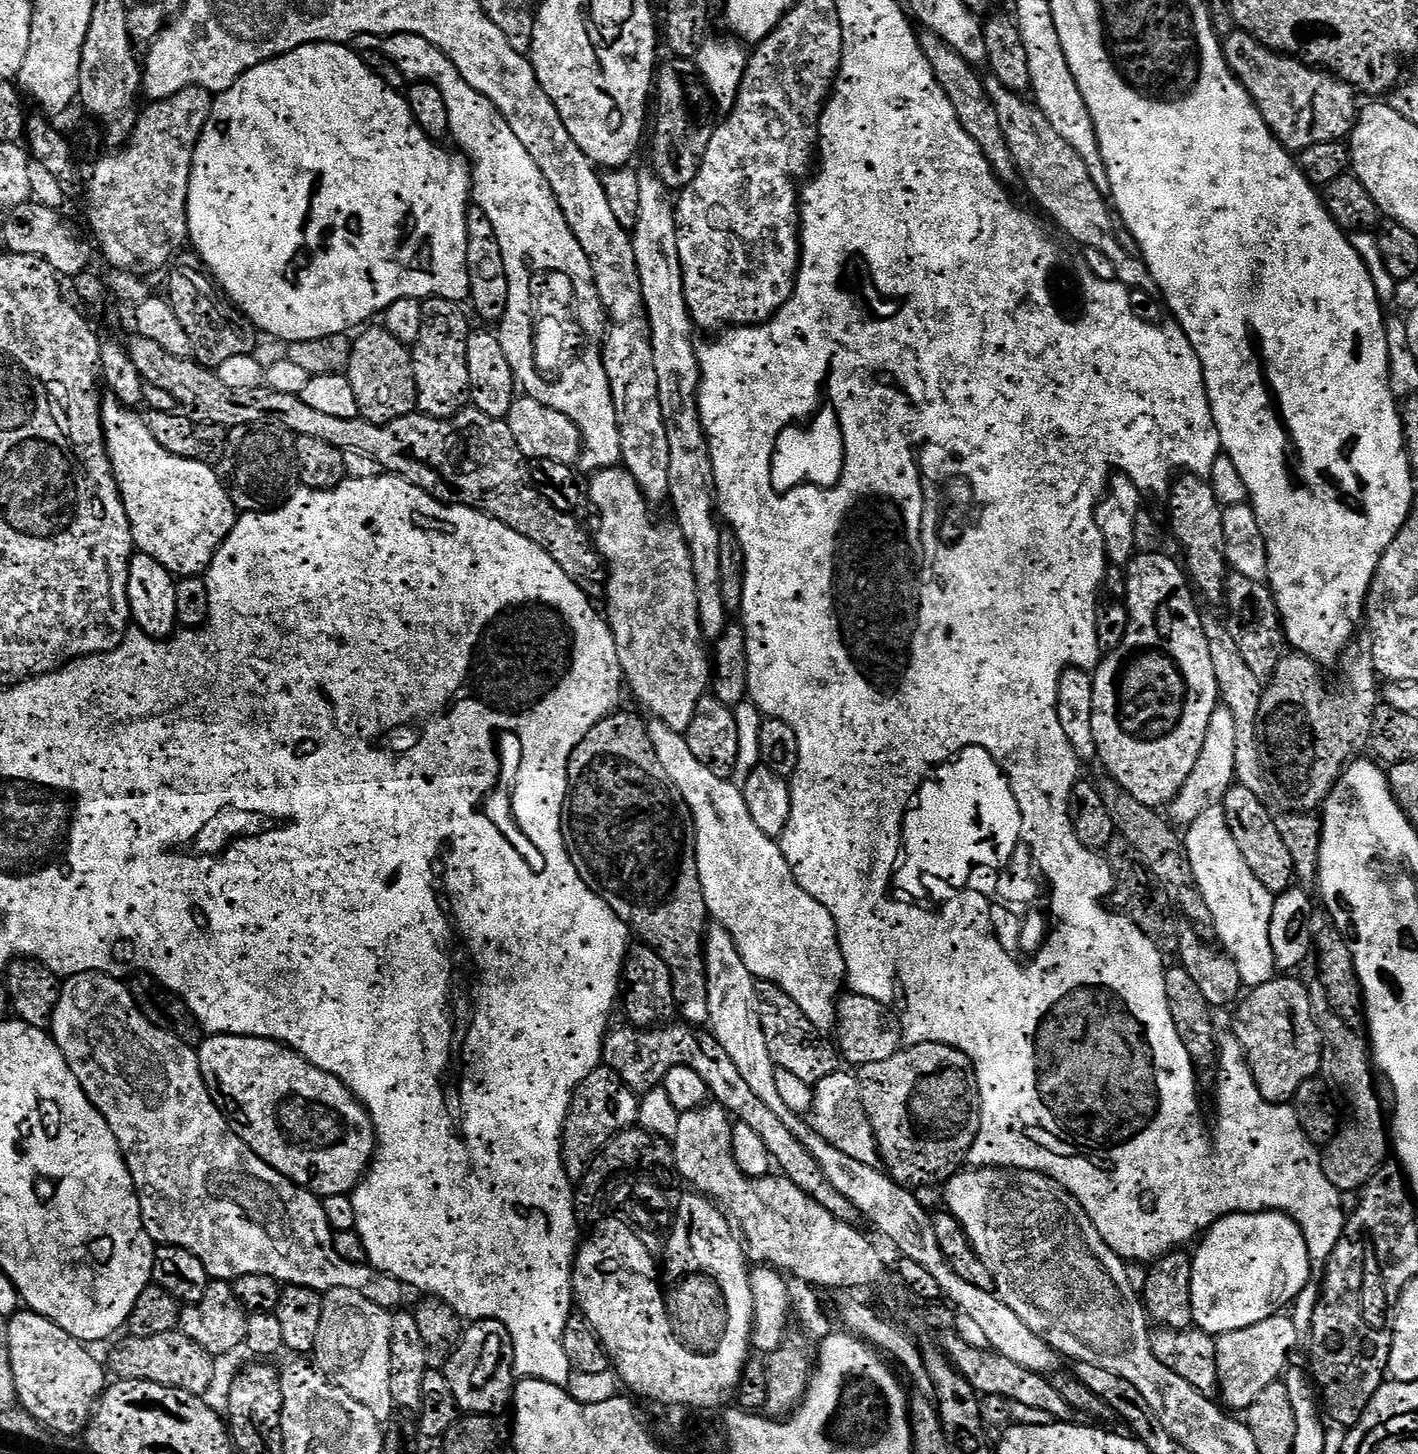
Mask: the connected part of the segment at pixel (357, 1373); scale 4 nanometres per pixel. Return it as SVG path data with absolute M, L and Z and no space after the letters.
M338 1288L327 1293L323 1299L322 1319L312 1353L315 1365L330 1376L332 1382L345 1387L347 1399L360 1402L362 1406L374 1410L373 1416L381 1424L387 1423L387 1419L396 1410L391 1387L391 1328L392 1315L387 1309L370 1308L370 1303L362 1293Z

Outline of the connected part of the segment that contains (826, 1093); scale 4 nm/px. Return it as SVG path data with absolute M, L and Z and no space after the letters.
M839 1070L823 1078L814 1086L812 1098L812 1110L814 1113L808 1116L810 1126L830 1146L870 1167L877 1167L881 1158L877 1150L875 1136L869 1118L862 1106L858 1092L858 1082L853 1073Z

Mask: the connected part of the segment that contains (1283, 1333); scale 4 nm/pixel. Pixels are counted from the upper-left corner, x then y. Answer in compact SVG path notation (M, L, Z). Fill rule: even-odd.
M1277 1314L1248 1328L1217 1335L1215 1341L1221 1403L1231 1411L1246 1412L1258 1394L1287 1369L1288 1354L1298 1342L1298 1330L1288 1317Z

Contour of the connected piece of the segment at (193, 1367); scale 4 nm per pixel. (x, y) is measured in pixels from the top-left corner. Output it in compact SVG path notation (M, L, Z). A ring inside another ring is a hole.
M179 1329L148 1337L126 1336L112 1350L107 1367L121 1380L142 1380L174 1387L198 1396L206 1393L216 1378L215 1357Z

